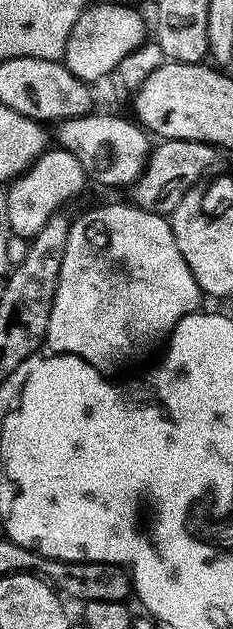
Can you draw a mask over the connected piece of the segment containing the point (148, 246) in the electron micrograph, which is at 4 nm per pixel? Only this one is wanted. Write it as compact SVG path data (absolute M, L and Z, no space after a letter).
M125 204L98 206L73 219L66 252L61 257L59 288L45 338L45 345L51 346L55 355L79 358L103 372L140 361L169 339L184 316L197 314L203 309L202 289L196 284L196 276L192 276L188 260L184 260L176 244L171 219Z

